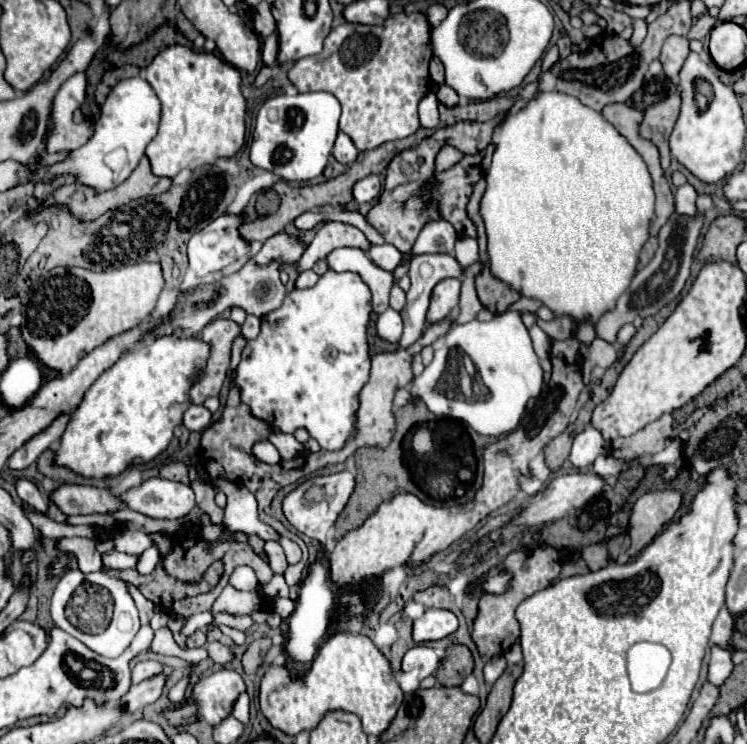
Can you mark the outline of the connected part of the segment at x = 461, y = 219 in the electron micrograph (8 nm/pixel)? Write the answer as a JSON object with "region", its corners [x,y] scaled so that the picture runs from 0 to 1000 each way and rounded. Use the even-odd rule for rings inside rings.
{"region":[[[656,194],[648,204],[640,204],[640,207],[632,207],[632,210],[621,210],[621,212],[616,215],[616,220],[608,220],[602,228],[584,234],[584,250],[581,250],[581,255],[578,255],[578,263],[589,272],[589,288],[592,288],[592,293],[600,296],[600,298],[610,306],[610,312],[613,312],[616,320],[621,320],[621,317],[640,320],[637,304],[635,304],[635,298],[632,298],[632,296],[627,293],[627,288],[624,288],[624,274],[627,274],[627,269],[629,269],[629,261],[632,261],[635,247],[637,247],[643,239],[651,237],[653,226],[656,226],[656,218],[659,218],[659,204],[661,204],[661,199],[659,199],[659,194]]]}

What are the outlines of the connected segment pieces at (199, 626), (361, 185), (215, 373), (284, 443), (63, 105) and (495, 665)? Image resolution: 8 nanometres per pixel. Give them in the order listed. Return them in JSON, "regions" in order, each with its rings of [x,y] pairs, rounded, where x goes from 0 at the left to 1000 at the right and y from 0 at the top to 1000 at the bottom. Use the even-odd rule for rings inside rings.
{"regions":[[[[270,823],[270,825],[260,825],[260,828],[252,828],[241,852],[246,855],[254,855],[260,852],[262,847],[273,847],[278,839],[284,836],[284,823]]],[[[495,234],[495,237],[490,237],[490,239],[485,239],[485,242],[479,242],[479,245],[474,247],[474,269],[477,269],[479,274],[485,274],[485,272],[498,272],[501,266],[506,266],[509,255],[511,255],[509,239],[506,239],[503,234]]],[[[286,430],[268,446],[268,454],[281,462],[281,478],[273,497],[257,513],[257,522],[252,527],[257,543],[270,543],[276,535],[292,532],[308,492],[311,457],[319,449],[319,435],[311,430]]],[[[364,581],[359,589],[369,605],[375,608],[378,618],[391,618],[407,608],[407,599],[391,586],[391,583],[378,583],[378,581]]],[[[99,99],[91,105],[72,129],[67,177],[62,185],[62,204],[72,207],[80,202],[102,202],[126,179],[126,167],[116,161],[106,167],[96,164],[96,153],[112,137],[115,102]]],[[[675,882],[659,884],[659,887],[648,895],[648,914],[651,914],[653,919],[661,919],[661,917],[669,911],[669,906],[675,903],[675,898],[677,898],[677,884],[675,884]]]]}

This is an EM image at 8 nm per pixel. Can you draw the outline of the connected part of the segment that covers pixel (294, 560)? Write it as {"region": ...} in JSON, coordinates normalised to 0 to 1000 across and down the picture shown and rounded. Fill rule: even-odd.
{"region":[[[375,723],[375,731],[378,731],[378,737],[380,737],[383,753],[386,753],[388,758],[399,758],[402,750],[404,750],[404,739],[402,739],[402,734],[399,734],[396,728],[386,726],[386,723]]]}

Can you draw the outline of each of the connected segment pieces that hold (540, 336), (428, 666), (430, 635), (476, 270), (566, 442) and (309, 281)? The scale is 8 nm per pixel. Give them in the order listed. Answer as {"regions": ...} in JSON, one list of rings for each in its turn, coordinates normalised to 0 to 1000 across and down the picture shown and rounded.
{"regions":[[[[718,435],[710,441],[710,452],[712,452],[712,460],[718,462],[718,473],[723,478],[728,500],[736,500],[739,489],[736,489],[736,457],[734,457],[734,452]]],[[[554,868],[538,884],[538,903],[560,901],[562,903],[562,914],[568,914],[570,909],[578,909],[584,903],[586,890],[589,890],[589,884],[584,882],[584,876],[578,871]]],[[[570,820],[565,831],[554,836],[554,863],[576,863],[576,860],[592,860],[613,847],[613,831],[602,820]]],[[[635,352],[621,366],[621,374],[618,374],[618,398],[616,398],[616,422],[610,427],[616,435],[635,430],[637,422],[645,417],[645,409],[643,409],[643,403],[637,398],[637,379],[635,379],[637,371],[643,368],[643,360],[645,360],[645,355]]],[[[747,586],[744,591],[742,591],[742,599],[731,599],[728,602],[728,610],[731,610],[731,626],[739,632],[739,634],[744,634],[750,626],[752,626],[752,621],[760,616],[760,608],[763,608],[763,597],[766,597],[766,586]]],[[[410,363],[410,366],[404,366],[402,371],[399,371],[399,376],[396,376],[396,384],[399,387],[415,387],[415,384],[420,384],[423,379],[426,379],[426,368],[420,366],[420,363]]]]}

